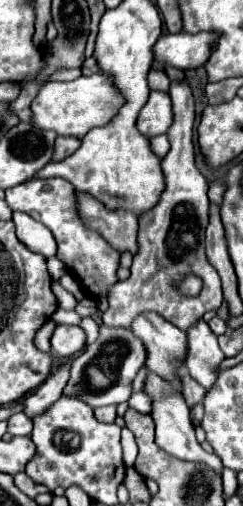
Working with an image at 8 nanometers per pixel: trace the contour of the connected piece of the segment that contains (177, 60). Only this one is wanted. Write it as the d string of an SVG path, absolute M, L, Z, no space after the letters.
M166 33L162 35L156 45L154 45L154 69L166 69L176 67L176 69L196 69L206 63L214 49L216 35L212 33Z

